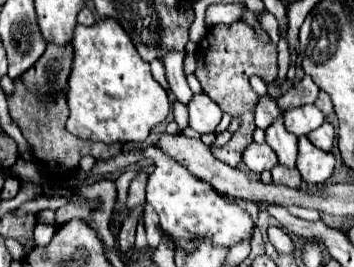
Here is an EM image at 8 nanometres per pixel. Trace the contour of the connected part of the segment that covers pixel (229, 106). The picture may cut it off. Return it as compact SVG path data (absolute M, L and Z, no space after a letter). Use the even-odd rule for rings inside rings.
M244 21L232 23L232 25L214 25L208 29L206 37L196 47L196 77L208 97L212 97L224 113L230 117L240 119L238 131L232 135L232 139L224 145L214 149L214 157L224 161L230 167L236 167L242 161L244 149L252 143L252 133L256 129L254 125L254 107L258 103L258 95L254 95L254 89L250 87L250 77L260 75L262 81L274 81L278 75L278 51L272 41L264 43L258 39L258 33L254 27L246 25Z

